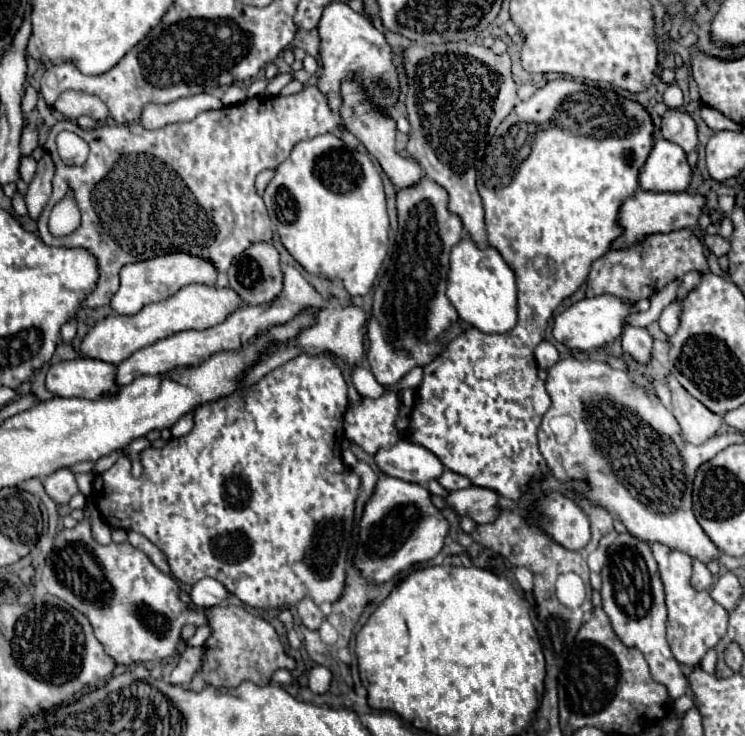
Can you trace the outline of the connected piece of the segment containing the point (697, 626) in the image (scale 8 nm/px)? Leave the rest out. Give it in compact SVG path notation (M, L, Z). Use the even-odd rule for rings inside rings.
M652 544L652 554L658 562L660 568L660 576L664 582L664 590L666 590L666 608L668 608L668 644L670 650L674 654L674 658L680 664L686 666L698 666L702 656L706 654L706 650L714 648L716 642L726 634L726 626L728 626L728 612L718 606L710 594L706 592L698 592L690 586L690 576L692 576L692 568L694 568L694 558L682 550L670 550L664 544Z

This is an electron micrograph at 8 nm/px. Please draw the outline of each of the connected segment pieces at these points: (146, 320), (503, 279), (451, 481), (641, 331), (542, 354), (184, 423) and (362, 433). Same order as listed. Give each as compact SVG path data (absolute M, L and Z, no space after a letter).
M184 286L170 298L162 302L146 304L134 316L106 316L94 324L94 328L82 338L80 354L84 358L96 358L102 362L118 364L126 360L136 350L150 346L162 338L178 334L182 330L206 330L220 324L230 312L234 312L242 300L230 288L212 288L212 286Z
M470 236L452 248L446 296L458 316L482 332L508 332L516 324L516 276L512 268L496 248L478 248Z
M446 470L446 472L438 478L438 482L440 482L440 486L444 486L448 492L450 492L450 490L460 490L460 488L472 486L472 482L470 482L466 476L460 476L460 474L452 472L452 470Z
M626 326L622 332L622 350L630 354L638 364L648 366L652 360L652 346L654 338L648 334L646 328Z
M542 340L538 346L536 346L536 362L540 368L550 368L558 362L558 350L554 348L554 344Z
M194 412L184 414L184 416L172 426L172 436L174 436L174 438L184 436L184 434L188 434L188 432L192 430L192 426L194 426Z
M386 392L384 396L370 400L370 398L362 398L362 402L358 406L350 406L344 414L344 432L346 438L350 442L356 442L360 448L364 448L368 454L376 454L378 450L386 450L390 446L396 444L396 438L400 440L398 432L396 432L396 418L398 418L398 394L396 392Z

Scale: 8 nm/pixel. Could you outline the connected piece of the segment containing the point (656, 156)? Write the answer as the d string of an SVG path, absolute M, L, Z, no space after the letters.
M664 138L656 140L646 166L640 172L640 188L652 192L682 192L690 186L692 168L686 152Z

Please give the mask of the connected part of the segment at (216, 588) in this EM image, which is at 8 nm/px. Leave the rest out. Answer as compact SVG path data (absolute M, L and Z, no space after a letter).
M202 578L190 590L190 600L198 608L220 606L220 604L226 602L226 596L228 596L228 590L218 580L214 580L214 578Z

